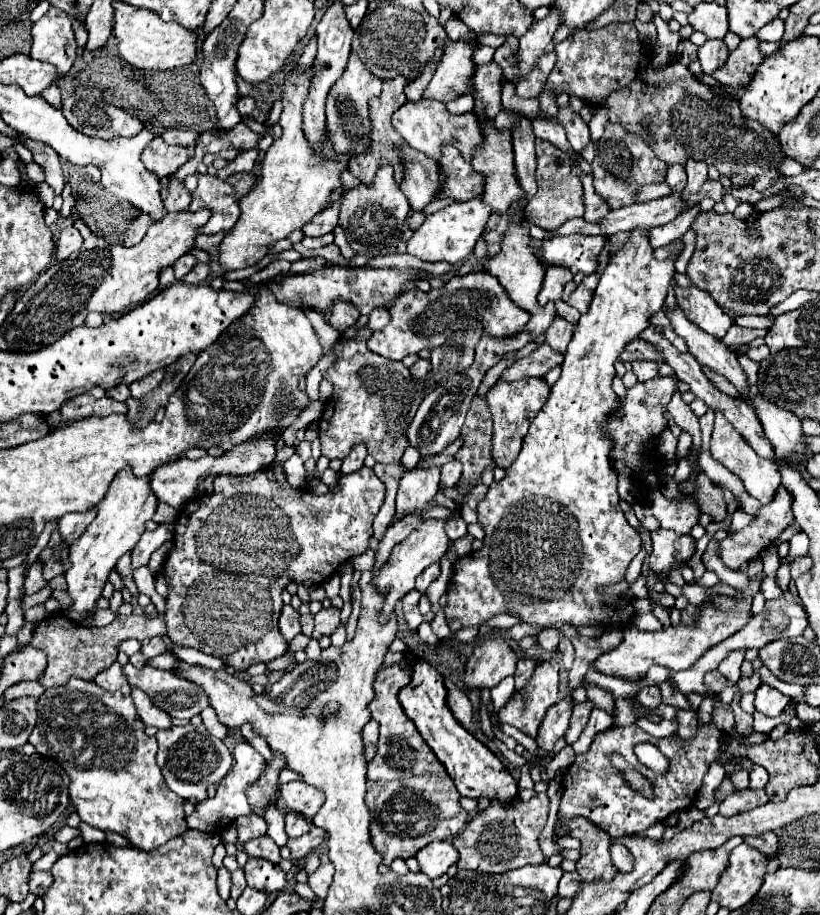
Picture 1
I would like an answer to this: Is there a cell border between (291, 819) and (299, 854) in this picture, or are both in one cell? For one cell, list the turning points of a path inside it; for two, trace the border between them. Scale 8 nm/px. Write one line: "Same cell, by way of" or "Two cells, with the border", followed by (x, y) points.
Two cells, with the border (289, 839), (297, 838), (303, 836), (304, 834), (307, 834), (307, 831), (310, 831), (311, 825), (313, 825)

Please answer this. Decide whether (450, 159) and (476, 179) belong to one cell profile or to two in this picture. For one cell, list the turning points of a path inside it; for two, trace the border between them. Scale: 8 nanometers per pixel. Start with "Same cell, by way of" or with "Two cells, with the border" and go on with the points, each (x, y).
Same cell, by way of (463, 181)

